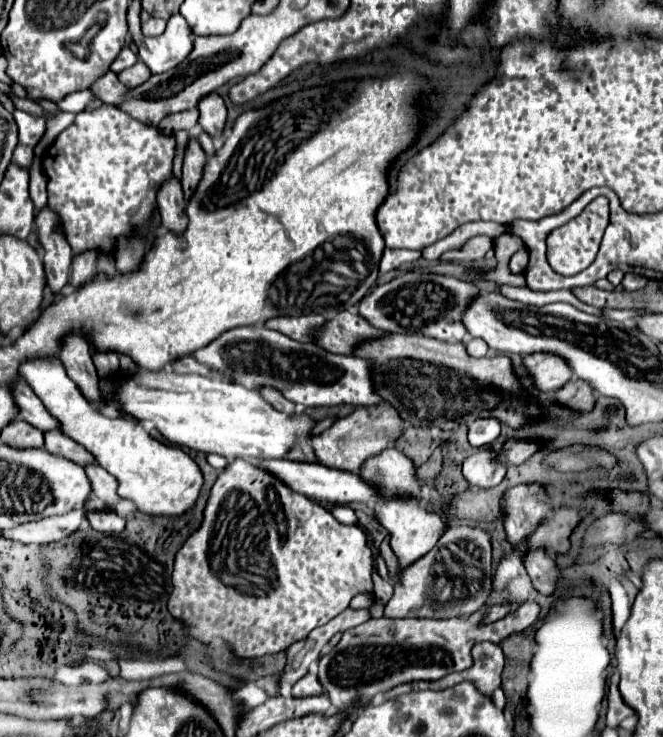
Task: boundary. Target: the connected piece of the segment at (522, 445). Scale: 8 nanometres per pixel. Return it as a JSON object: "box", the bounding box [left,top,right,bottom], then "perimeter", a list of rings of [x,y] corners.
{"box":[500,439,540,465],"perimeter":[[[510,439],[504,443],[504,447],[500,449],[500,457],[504,457],[508,463],[512,465],[522,465],[526,459],[530,459],[534,455],[534,451],[538,451],[540,445],[538,443],[526,443],[526,441],[516,441]]]}

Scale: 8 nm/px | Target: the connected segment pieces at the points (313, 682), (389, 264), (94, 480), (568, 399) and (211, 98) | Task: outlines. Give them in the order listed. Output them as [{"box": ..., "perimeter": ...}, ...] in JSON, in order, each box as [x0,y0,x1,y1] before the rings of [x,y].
[{"box":[292,673,322,697],"perimeter":[[[306,673],[300,681],[294,683],[292,687],[292,695],[294,697],[306,697],[306,695],[312,695],[312,693],[320,693],[322,691],[322,685],[318,683],[318,677],[314,673]]]},{"box":[380,249,420,275],"perimeter":[[[384,249],[382,253],[382,261],[380,261],[380,275],[386,275],[392,269],[402,267],[404,263],[412,263],[420,259],[418,251],[410,251],[410,249]]]},{"box":[84,463,120,507],"perimeter":[[[90,463],[90,465],[86,465],[84,467],[84,471],[86,471],[86,475],[88,475],[88,481],[90,481],[90,485],[92,485],[92,497],[94,499],[100,499],[104,505],[108,505],[108,507],[114,507],[118,501],[120,501],[120,497],[118,497],[118,493],[116,493],[116,479],[106,471],[106,469],[102,469],[100,465],[96,465],[96,463]]]},{"box":[556,381,596,413],"perimeter":[[[570,381],[556,391],[556,401],[570,407],[572,411],[586,413],[592,411],[596,399],[592,395],[592,387],[586,381]]]},{"box":[198,93,228,137],"perimeter":[[[208,93],[208,97],[202,97],[198,111],[200,111],[200,127],[210,137],[222,137],[228,117],[224,99],[218,93]]]}]

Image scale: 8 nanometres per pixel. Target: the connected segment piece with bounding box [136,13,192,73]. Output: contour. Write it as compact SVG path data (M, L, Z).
M180 13L168 19L166 31L160 37L144 37L138 47L138 57L152 73L166 73L180 65L192 51L192 31Z

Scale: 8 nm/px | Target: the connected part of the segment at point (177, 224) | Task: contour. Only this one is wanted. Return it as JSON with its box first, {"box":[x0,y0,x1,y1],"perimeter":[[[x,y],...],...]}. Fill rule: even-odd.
{"box":[158,177,188,235],"perimeter":[[[176,177],[166,181],[158,193],[158,211],[162,217],[162,227],[180,235],[188,225],[186,201],[182,193],[182,185]]]}

